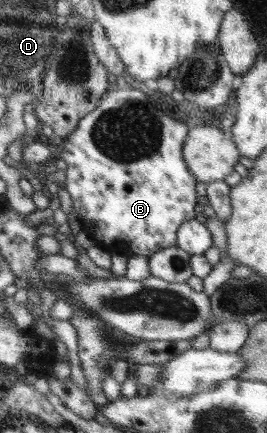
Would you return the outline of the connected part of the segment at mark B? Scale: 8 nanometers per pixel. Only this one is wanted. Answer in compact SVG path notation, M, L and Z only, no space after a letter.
M128 85L127 88L114 88L109 90L104 98L101 99L99 106L97 106L93 112L86 114L78 122L77 128L72 130L68 137L62 138L59 144L52 147L60 160L62 168L66 171L64 187L68 190L72 198L72 208L77 212L78 216L81 217L82 230L85 231L87 236L91 236L91 240L94 240L109 252L124 254L127 258L131 258L132 256L150 257L154 252L176 244L176 232L179 225L193 219L199 208L198 195L197 191L195 191L197 180L187 168L182 153L182 146L188 130L189 128L185 123L173 119L171 116L165 114L165 112L159 110L157 106L153 106L151 100L147 98L147 94L143 94L141 90L131 88L131 86Z

